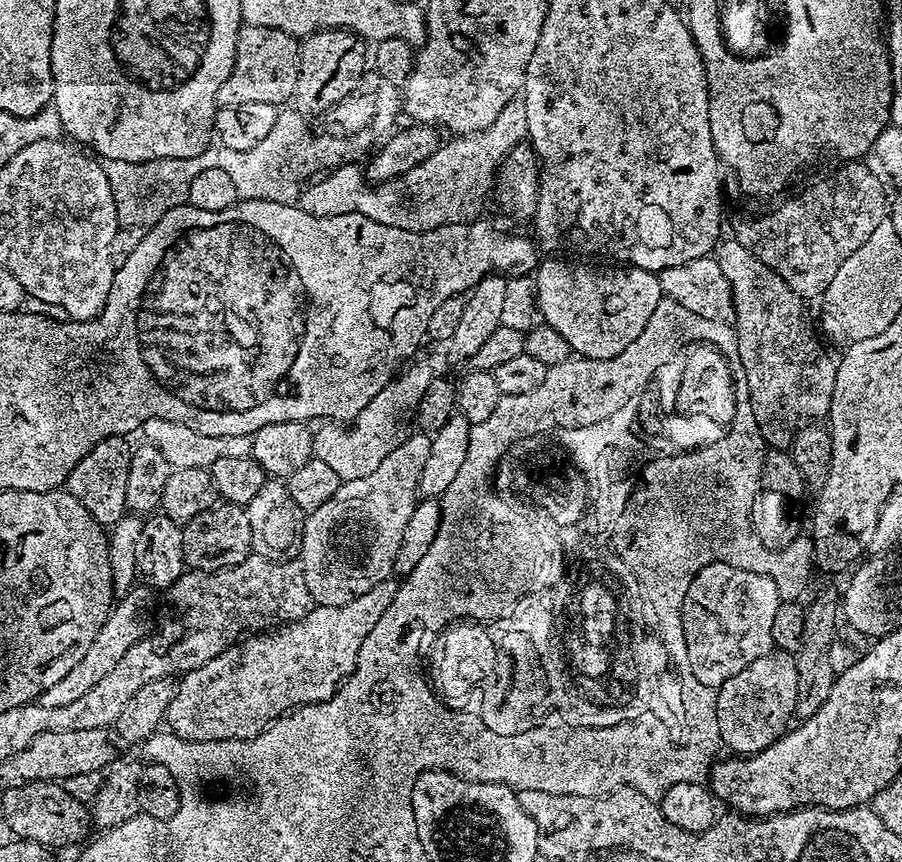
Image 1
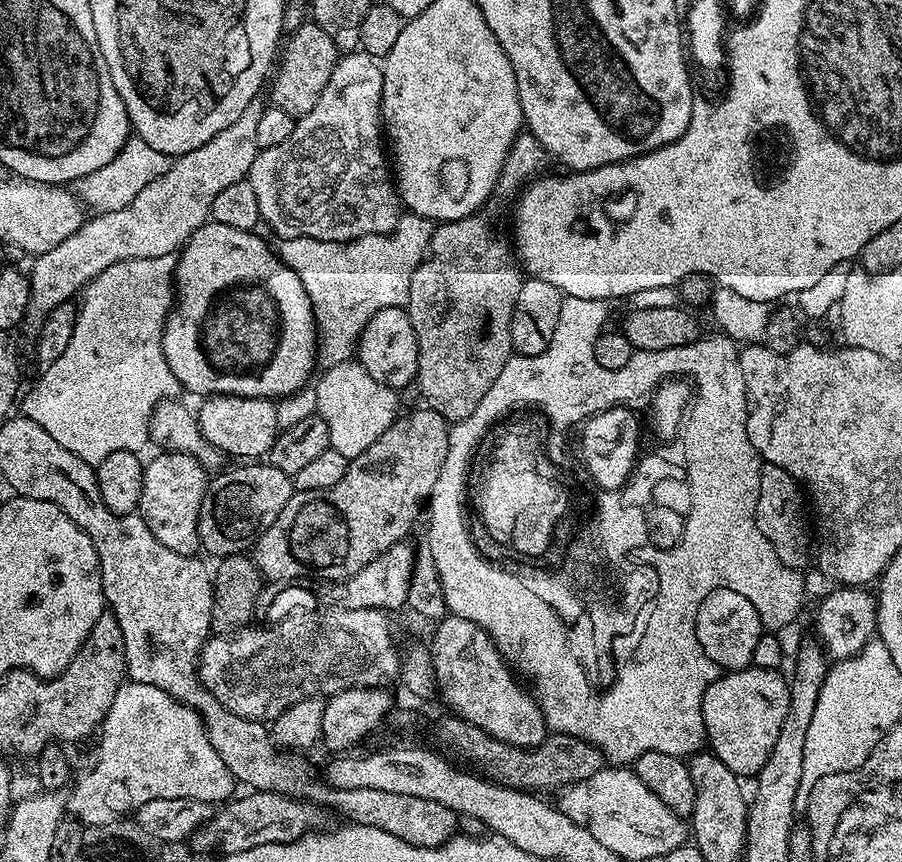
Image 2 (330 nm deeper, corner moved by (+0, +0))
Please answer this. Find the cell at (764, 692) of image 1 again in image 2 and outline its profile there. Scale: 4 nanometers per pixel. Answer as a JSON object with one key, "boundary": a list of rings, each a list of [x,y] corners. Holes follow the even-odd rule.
{"boundary":[[[751,666],[737,668],[717,675],[702,698],[704,731],[710,750],[722,758],[736,776],[755,777],[766,758],[770,758],[774,742],[778,742],[778,730],[782,730],[782,722],[786,722],[790,706],[789,681],[780,675],[779,671]]]}

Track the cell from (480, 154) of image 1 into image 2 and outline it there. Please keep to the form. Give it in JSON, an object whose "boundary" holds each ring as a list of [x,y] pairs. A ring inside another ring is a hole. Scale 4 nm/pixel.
{"boundary":[[[408,212],[401,215],[392,233],[364,235],[347,241],[352,248],[352,264],[316,264],[312,252],[308,252],[308,260],[283,260],[306,286],[315,310],[317,359],[321,367],[332,368],[351,359],[359,347],[361,333],[374,314],[407,305],[413,272],[428,252],[434,232],[433,221]]]}

